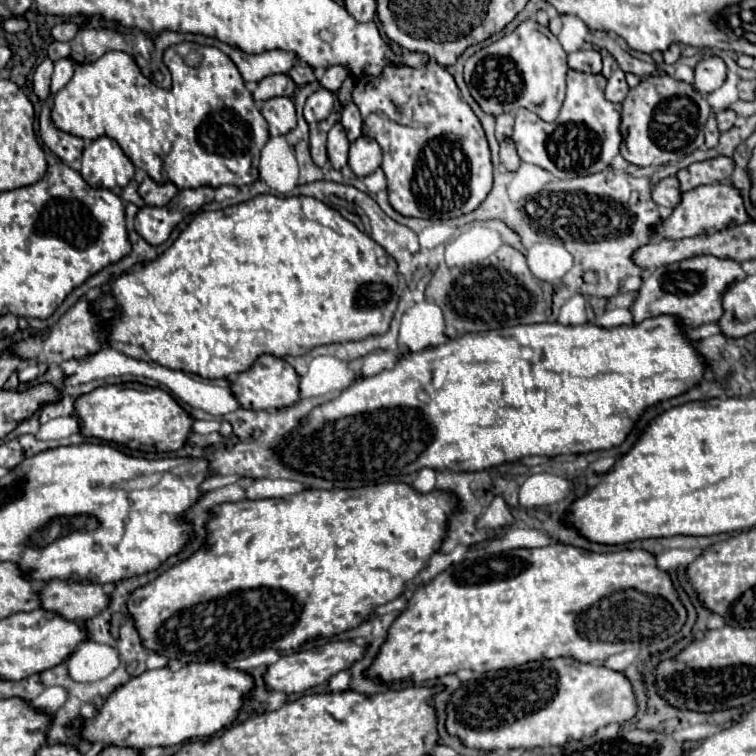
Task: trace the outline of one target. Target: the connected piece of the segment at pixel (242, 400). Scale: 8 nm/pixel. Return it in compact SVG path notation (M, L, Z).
M260 355L250 369L238 373L230 383L230 389L244 409L284 409L298 401L298 375L290 363L274 355Z

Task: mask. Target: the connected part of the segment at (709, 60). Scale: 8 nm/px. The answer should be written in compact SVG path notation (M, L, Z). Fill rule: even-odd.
M712 55L712 57L704 57L704 59L694 67L694 71L696 71L694 89L700 91L702 95L706 95L706 93L716 91L716 89L724 83L728 69L726 69L726 65L724 65L724 61L722 61L720 57Z

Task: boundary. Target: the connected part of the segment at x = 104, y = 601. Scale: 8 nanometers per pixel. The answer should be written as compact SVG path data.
M48 581L38 591L38 599L42 609L52 611L74 623L98 615L104 607L108 607L110 601L102 585L82 585L74 581Z

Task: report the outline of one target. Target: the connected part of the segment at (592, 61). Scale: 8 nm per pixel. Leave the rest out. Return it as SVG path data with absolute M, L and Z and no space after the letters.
M580 49L568 55L568 67L576 71L586 71L586 73L600 73L602 71L602 59L596 49Z

